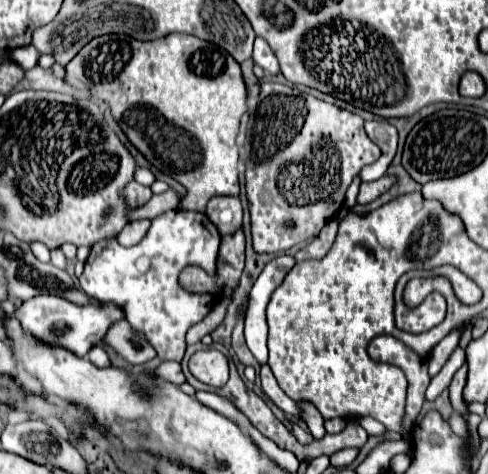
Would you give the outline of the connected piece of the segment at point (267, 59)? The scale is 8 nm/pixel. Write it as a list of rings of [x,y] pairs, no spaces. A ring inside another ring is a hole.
[[[256,37],[256,43],[254,43],[254,53],[252,53],[252,59],[256,65],[260,65],[266,73],[280,73],[280,65],[278,65],[278,59],[274,55],[274,51],[268,47],[268,41],[262,39],[262,37]]]

